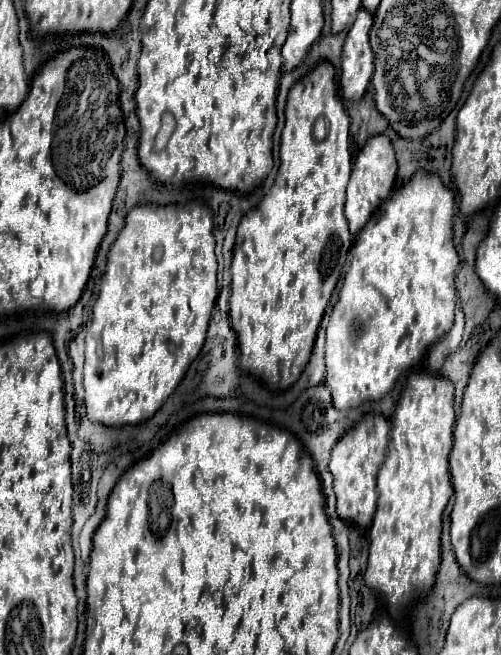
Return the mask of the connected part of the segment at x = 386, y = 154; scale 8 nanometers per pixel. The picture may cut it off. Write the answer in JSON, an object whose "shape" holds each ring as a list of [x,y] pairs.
{"shape":[[[372,136],[352,164],[352,176],[346,190],[346,220],[354,236],[364,228],[372,212],[392,194],[394,184],[396,184],[396,158],[392,142],[386,136]]]}

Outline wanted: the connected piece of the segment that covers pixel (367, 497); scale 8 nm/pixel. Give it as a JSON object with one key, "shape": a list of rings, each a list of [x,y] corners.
{"shape":[[[380,414],[364,416],[354,428],[350,428],[340,442],[336,442],[330,460],[330,472],[334,476],[334,494],[336,494],[336,512],[346,522],[358,526],[366,532],[372,526],[372,518],[376,512],[376,476],[384,462],[390,442],[390,424]]]}

